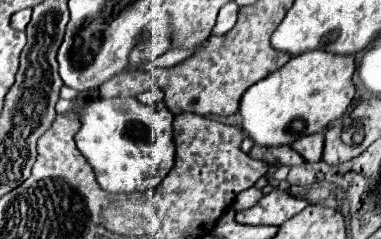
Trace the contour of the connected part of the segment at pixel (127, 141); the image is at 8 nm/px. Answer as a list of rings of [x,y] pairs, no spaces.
[[[96,98],[94,102],[84,102],[82,106],[78,106],[76,114],[80,120],[80,130],[74,136],[76,148],[92,166],[102,190],[112,194],[144,192],[148,188],[156,188],[172,170],[176,152],[172,140],[174,114],[164,106],[164,102],[160,102],[158,108],[152,108],[140,104],[136,98]]]

